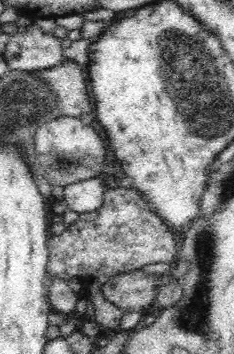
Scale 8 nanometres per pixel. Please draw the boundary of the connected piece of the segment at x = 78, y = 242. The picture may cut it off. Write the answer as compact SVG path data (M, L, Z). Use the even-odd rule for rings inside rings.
M120 187L107 189L100 208L79 214L78 222L68 226L62 234L52 236L47 246L49 260L46 283L51 285L54 277L68 282L72 276L77 276L86 291L86 297L96 308L94 319L104 328L104 332L112 333L122 330L119 324L125 311L106 300L100 293L100 286L112 276L139 270L146 265L176 262L179 238L150 209L140 191Z

